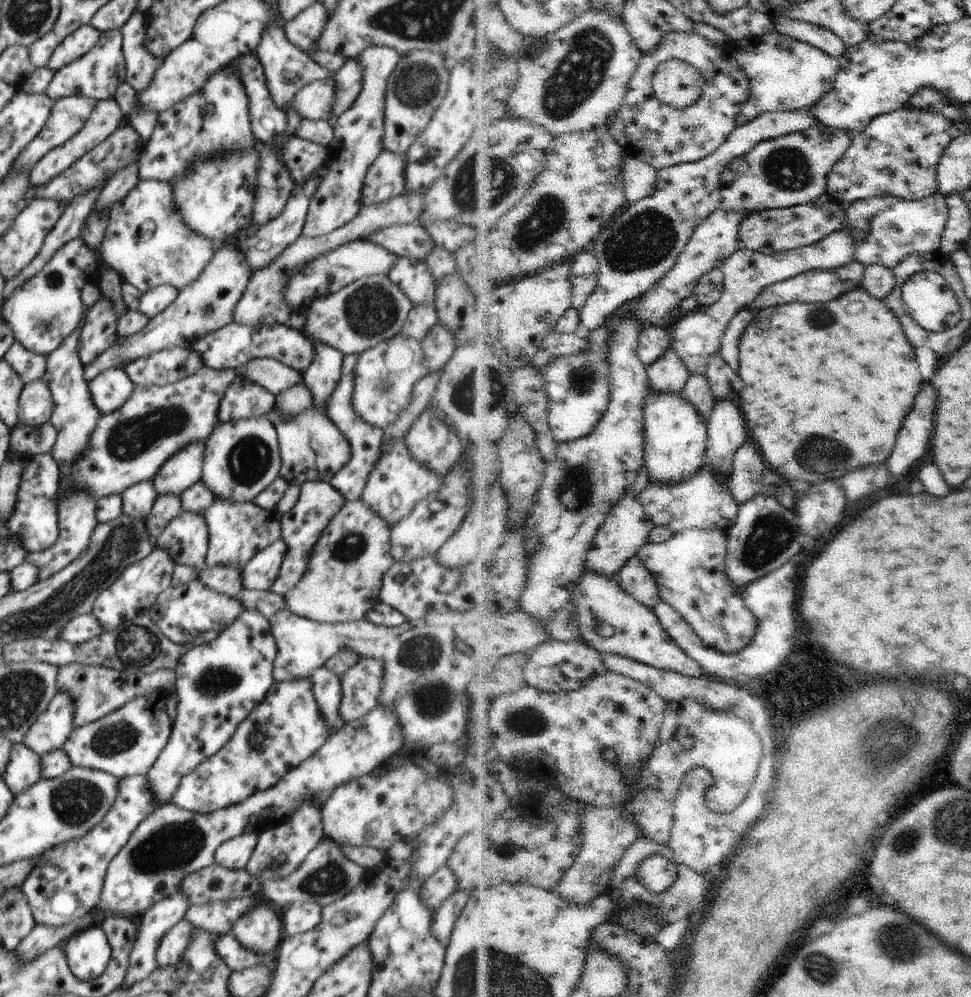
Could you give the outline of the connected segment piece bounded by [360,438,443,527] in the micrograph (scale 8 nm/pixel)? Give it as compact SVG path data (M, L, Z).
M400 438L384 448L384 452L381 452L380 458L373 466L362 496L360 496L362 502L376 516L380 516L389 527L400 522L404 516L408 516L412 512L412 508L420 500L424 500L425 496L437 493L442 488L443 478L436 476L436 472L432 472L426 464L420 464L418 460L414 460L414 456L410 454L404 440L405 438Z

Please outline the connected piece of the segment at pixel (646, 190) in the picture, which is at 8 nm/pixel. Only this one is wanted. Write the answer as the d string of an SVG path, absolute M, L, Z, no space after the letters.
M629 156L624 168L624 178L628 200L633 205L656 194L660 172L648 162Z

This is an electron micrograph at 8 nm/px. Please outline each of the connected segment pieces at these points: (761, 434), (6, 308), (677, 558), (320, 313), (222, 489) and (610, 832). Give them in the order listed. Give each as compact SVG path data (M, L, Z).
M860 287L860 288L859 288L859 289L858 289L858 290L853 290L853 291L852 291L852 292L849 292L849 293L848 293L848 294L845 294L845 295L844 295L844 296L841 296L841 297L840 297L840 298L837 298L837 299L836 299L836 300L833 300L833 301L832 301L832 302L830 302L830 304L826 304L826 303L816 303L816 304L814 304L814 303L802 303L802 302L797 302L797 303L790 303L790 304L785 304L785 305L782 305L782 306L774 306L774 307L770 307L770 308L767 308L767 309L763 309L763 311L762 311L762 314L760 314L760 316L758 316L758 318L756 318L756 320L754 320L754 322L752 322L752 324L751 324L751 325L750 325L750 326L749 326L749 327L748 327L748 330L746 330L746 334L744 334L744 338L743 338L743 339L742 339L742 342L741 342L741 346L740 346L740 370L738 370L738 374L739 374L739 376L740 376L740 374L742 374L742 378L744 378L744 382L746 382L746 396L742 396L742 397L741 397L741 399L739 399L739 400L738 400L738 403L739 403L739 404L740 404L740 400L742 400L742 398L744 398L744 404L742 404L742 406L740 406L740 408L741 408L741 409L742 409L742 410L743 410L743 412L744 412L744 414L745 414L745 415L746 415L746 418L747 418L747 420L748 420L748 421L747 421L747 427L748 427L748 428L750 428L750 429L751 429L751 436L753 436L753 438L754 438L754 440L756 440L756 444L758 444L758 446L760 446L760 450L762 450L762 456L764 456L764 460L765 460L765 461L766 461L766 464L767 464L767 465L768 465L768 466L769 466L769 468L770 468L770 469L774 469L774 472L778 472L778 474L781 474L781 475L782 475L782 476L784 476L784 477L786 477L786 478L787 478L787 479L788 479L788 480L789 480L789 481L792 481L792 480L798 480L798 481L802 481L802 482L809 482L809 484L810 484L810 485L813 485L813 484L816 484L816 483L825 483L825 482L828 482L828 481L830 481L830 480L841 480L841 478L842 478L842 476L846 476L846 474L850 474L850 472L854 472L854 470L858 470L858 468L866 468L866 466L870 466L870 464L876 464L876 466L880 466L880 464L884 464L884 462L889 462L889 459L890 459L890 458L891 458L891 456L892 456L892 450L894 450L894 446L896 446L896 445L897 445L897 442L896 442L896 438L898 438L898 434L900 434L900 432L902 432L902 428L904 428L904 424L906 424L906 418L908 418L908 416L910 416L910 414L912 414L912 410L914 410L914 406L916 406L916 398L918 398L918 394L920 394L920 386L922 386L922 376L920 376L920 362L914 362L914 360L919 360L919 353L918 353L918 349L917 349L917 348L916 348L916 347L915 347L915 344L912 344L912 341L911 341L911 340L910 340L910 339L909 339L909 338L908 338L908 336L906 336L906 334L907 334L907 332L906 332L906 331L905 331L905 330L904 330L904 325L903 325L903 324L902 324L902 322L900 322L900 317L899 317L899 316L896 316L896 313L895 313L895 312L894 312L894 311L893 311L893 310L892 310L892 309L891 309L891 308L890 308L890 307L889 307L889 306L888 306L888 305L887 305L887 304L886 304L886 303L885 303L885 301L883 301L883 300L880 300L880 299L879 299L879 298L876 298L876 297L875 297L875 296L872 296L872 293L869 293L869 292L868 292L868 291L867 291L867 290L864 290L864 289L863 289L863 287Z
M81 236L63 244L36 276L5 300L1 316L10 326L14 339L26 350L45 357L54 352L62 344L62 340L80 326L85 308L80 292L85 284L95 284L98 267L96 252L88 248Z
M692 529L675 533L665 543L644 544L638 558L644 560L648 570L656 577L661 599L672 604L708 646L724 654L736 654L754 642L760 621L728 576L726 560L729 546L727 531Z
M385 274L365 276L334 294L315 299L304 309L306 322L301 333L335 348L343 355L359 355L400 333L412 308L410 298Z
M269 417L221 422L205 442L202 482L215 498L224 498L228 502L253 502L278 478L280 469L277 432Z
M628 805L614 806L609 809L590 808L582 810L584 816L585 841L583 851L571 871L560 881L557 887L558 894L572 904L588 904L600 898L612 884L616 869L628 848L639 838L644 837L642 826L630 816Z

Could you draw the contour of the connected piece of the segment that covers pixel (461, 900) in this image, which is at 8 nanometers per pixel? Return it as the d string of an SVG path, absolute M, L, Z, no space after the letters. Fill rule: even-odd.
M454 891L432 914L432 934L440 944L446 948L448 946L452 929L456 920L460 916L466 902L470 898L469 892Z

